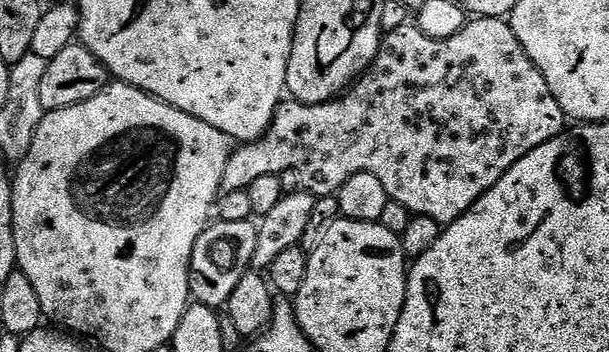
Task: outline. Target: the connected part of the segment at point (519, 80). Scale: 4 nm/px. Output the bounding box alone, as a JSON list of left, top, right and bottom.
[223,17,566,224]

